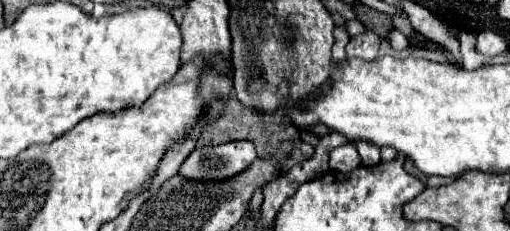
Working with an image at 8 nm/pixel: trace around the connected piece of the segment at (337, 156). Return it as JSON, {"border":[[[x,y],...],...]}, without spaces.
{"border":[[[341,145],[331,151],[329,155],[329,169],[335,171],[353,171],[355,167],[361,165],[361,157],[355,149],[355,145]]]}

